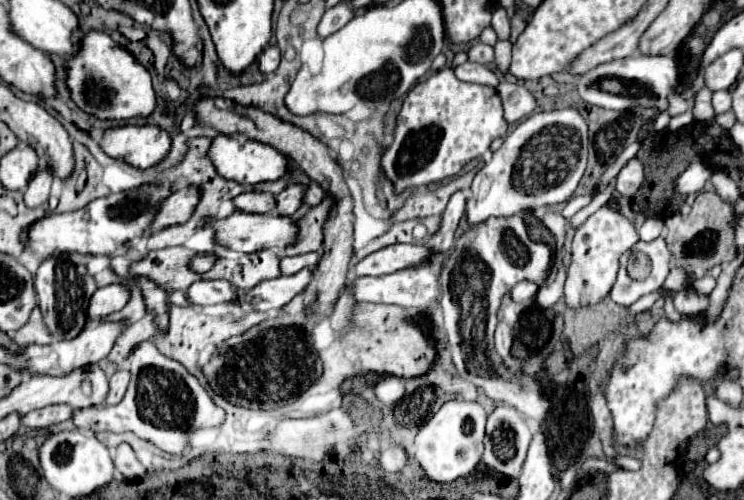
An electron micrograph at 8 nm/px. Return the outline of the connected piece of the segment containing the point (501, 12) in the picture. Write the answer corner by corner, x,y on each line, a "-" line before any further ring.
496,8
492,14
492,28
498,34
498,40
508,40
510,38
510,18
504,8

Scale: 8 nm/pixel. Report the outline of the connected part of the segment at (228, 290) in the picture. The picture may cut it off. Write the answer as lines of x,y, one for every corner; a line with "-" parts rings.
198,280
194,282
188,292
188,300
198,306
208,306
208,304
218,304
218,302
236,302
238,290
226,282
226,280

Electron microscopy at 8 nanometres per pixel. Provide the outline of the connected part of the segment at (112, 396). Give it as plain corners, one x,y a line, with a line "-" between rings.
118,370
110,378
110,390
108,390
108,398
106,398
108,404
118,404
124,398
126,388
128,388
128,380
130,380
130,372
126,372
126,370

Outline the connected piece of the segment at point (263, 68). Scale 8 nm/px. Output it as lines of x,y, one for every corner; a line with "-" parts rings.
268,46
260,58
258,58
258,68
262,74
272,74
280,64
280,50
276,46

